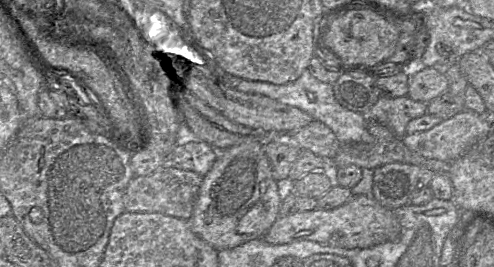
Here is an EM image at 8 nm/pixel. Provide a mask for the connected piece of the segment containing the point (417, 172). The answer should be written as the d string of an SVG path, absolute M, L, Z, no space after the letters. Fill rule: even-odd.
M388 163L374 169L371 195L382 206L396 209L410 204L412 196L429 186L434 175L422 166Z

